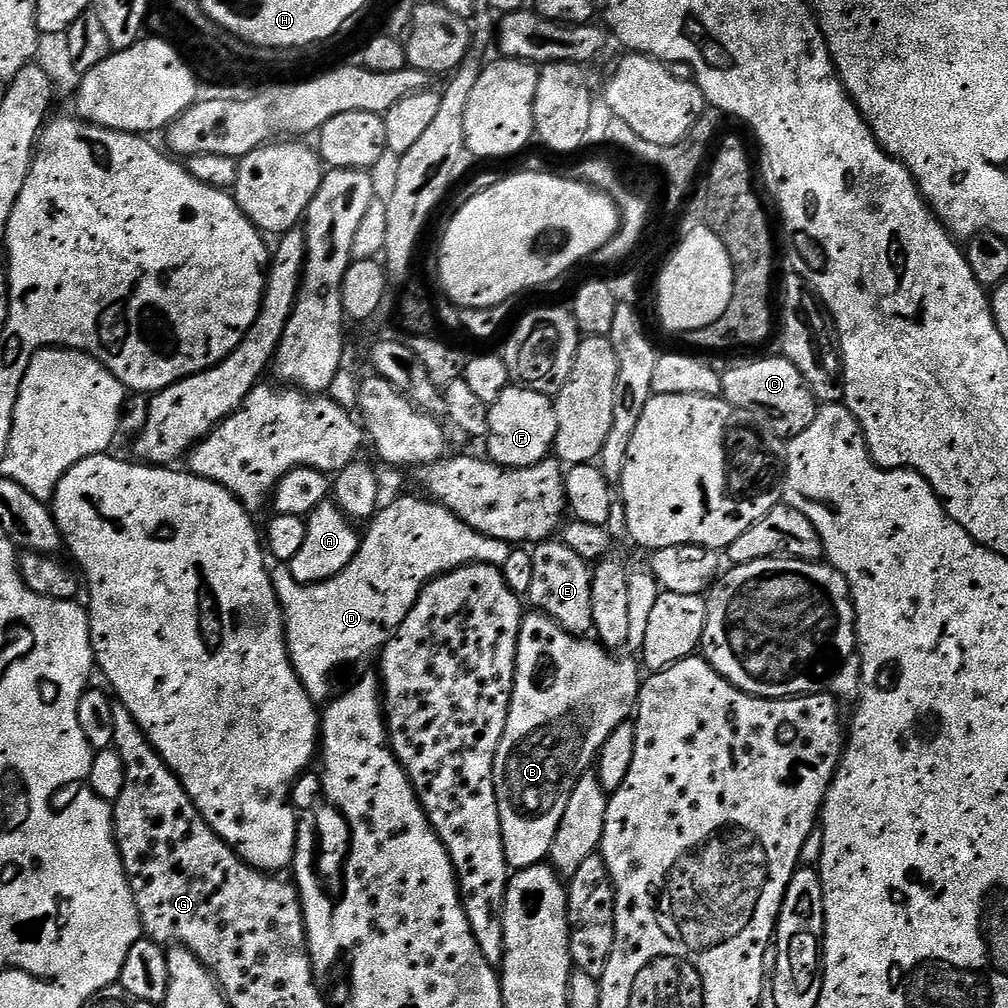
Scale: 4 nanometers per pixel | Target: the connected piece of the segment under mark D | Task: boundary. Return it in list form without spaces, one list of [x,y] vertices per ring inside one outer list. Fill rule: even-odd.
[[[400,496],[393,504],[385,503],[367,525],[356,556],[334,578],[320,584],[299,584],[287,566],[271,569],[272,585],[284,611],[284,636],[288,639],[288,657],[311,700],[324,702],[333,695],[332,675],[343,664],[356,664],[368,655],[379,653],[393,632],[410,614],[414,602],[424,585],[444,572],[452,572],[463,564],[495,564],[503,566],[510,558],[513,545],[504,540],[490,538],[462,522],[449,508],[431,499],[419,500],[416,496]]]

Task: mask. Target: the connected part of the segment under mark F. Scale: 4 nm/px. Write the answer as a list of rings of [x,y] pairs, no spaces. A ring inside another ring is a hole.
[[[510,386],[488,410],[487,455],[501,468],[528,468],[549,459],[556,443],[556,406],[549,397],[529,388]]]

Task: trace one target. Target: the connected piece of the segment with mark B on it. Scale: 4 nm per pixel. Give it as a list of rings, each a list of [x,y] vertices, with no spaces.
[[[535,610],[529,611],[520,621],[520,633],[518,634],[518,650],[516,651],[516,681],[512,691],[510,710],[506,718],[506,730],[502,734],[502,742],[498,746],[498,754],[494,758],[494,794],[498,802],[498,818],[502,826],[502,842],[506,850],[508,867],[512,870],[529,868],[535,864],[543,864],[549,859],[554,842],[554,834],[558,834],[558,822],[562,822],[562,814],[566,814],[566,802],[570,802],[570,794],[574,786],[585,775],[588,768],[593,767],[594,761],[599,757],[602,746],[610,734],[619,724],[625,723],[633,715],[634,709],[640,699],[640,685],[642,683],[642,668],[639,663],[632,660],[619,660],[619,655],[613,654],[603,644],[592,638],[572,636],[562,626],[558,626],[548,616]]]

